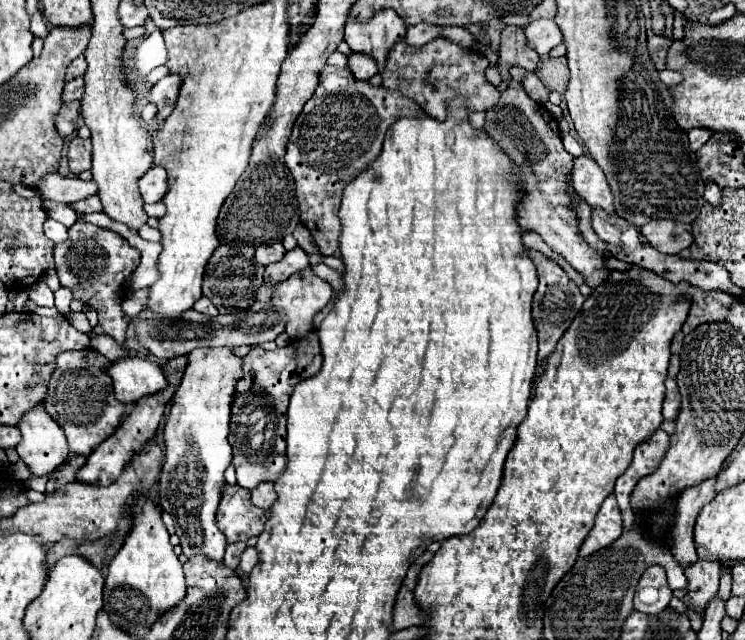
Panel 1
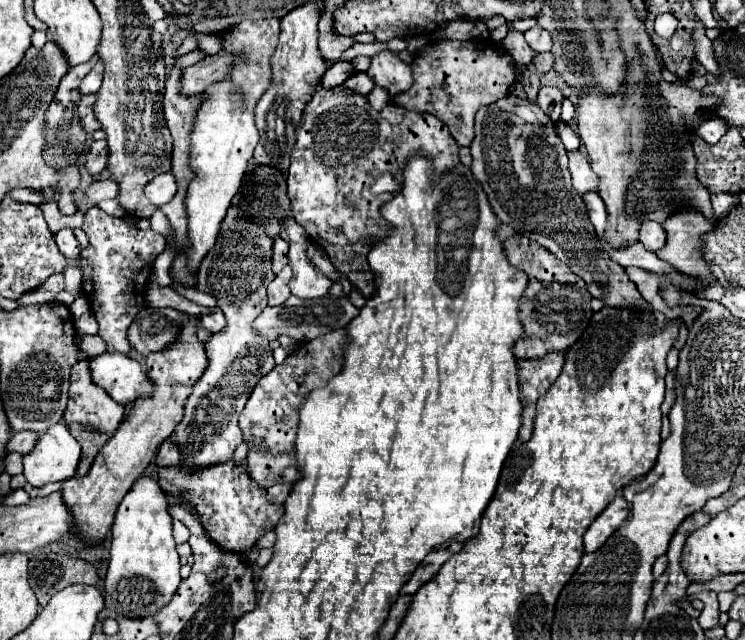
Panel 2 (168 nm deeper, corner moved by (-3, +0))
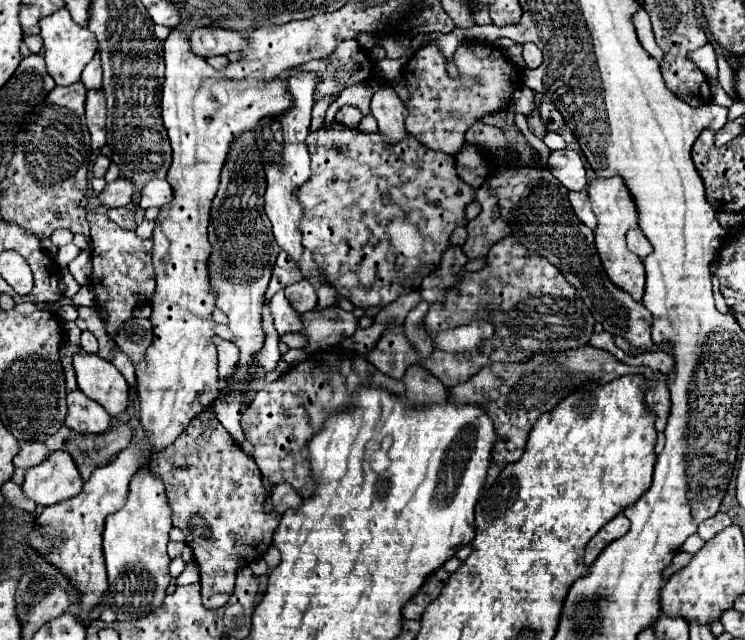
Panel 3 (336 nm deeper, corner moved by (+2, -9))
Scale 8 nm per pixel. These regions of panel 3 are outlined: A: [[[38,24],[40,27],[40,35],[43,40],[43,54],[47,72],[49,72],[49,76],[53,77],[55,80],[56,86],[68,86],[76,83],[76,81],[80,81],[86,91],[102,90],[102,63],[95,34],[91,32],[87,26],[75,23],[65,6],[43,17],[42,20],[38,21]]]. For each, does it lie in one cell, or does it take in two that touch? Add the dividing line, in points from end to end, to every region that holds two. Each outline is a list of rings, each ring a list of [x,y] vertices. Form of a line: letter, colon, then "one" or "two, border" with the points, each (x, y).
A: two, border (97, 51), (82, 69), (79, 77), (80, 80)

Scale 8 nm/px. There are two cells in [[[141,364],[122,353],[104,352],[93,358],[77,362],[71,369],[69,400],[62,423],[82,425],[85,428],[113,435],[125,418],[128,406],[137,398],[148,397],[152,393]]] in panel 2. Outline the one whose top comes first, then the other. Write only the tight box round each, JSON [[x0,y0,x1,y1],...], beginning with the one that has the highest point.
[[89,352,152,408],[63,359,126,435]]

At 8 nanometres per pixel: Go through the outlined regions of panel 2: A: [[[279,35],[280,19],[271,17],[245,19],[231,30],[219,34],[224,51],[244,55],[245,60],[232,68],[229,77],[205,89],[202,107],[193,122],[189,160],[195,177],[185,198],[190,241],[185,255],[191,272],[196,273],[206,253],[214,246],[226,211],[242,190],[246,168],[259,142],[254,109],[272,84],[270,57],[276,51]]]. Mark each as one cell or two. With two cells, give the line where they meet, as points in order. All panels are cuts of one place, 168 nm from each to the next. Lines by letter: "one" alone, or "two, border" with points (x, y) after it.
A: one

